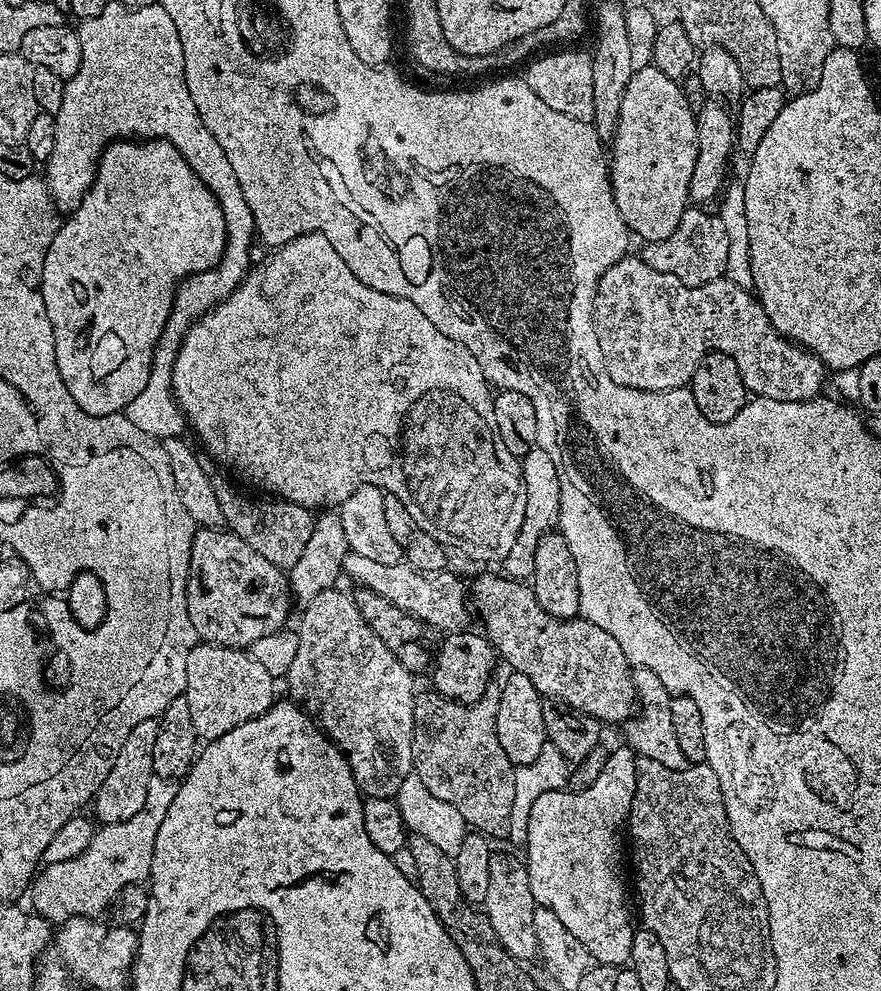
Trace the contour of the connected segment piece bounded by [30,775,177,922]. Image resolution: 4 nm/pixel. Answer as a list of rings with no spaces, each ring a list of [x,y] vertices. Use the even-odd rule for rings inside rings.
[[[152,775],[150,786],[146,791],[146,802],[142,805],[142,810],[132,818],[113,824],[105,824],[97,827],[85,852],[66,862],[54,862],[44,864],[42,870],[36,876],[36,881],[32,884],[32,904],[31,911],[36,915],[44,917],[49,922],[63,922],[70,918],[86,916],[96,918],[107,913],[109,904],[122,890],[122,886],[130,886],[147,881],[152,875],[152,859],[154,858],[154,838],[158,838],[158,826],[162,826],[162,818],[166,818],[166,810],[170,810],[170,802],[174,802],[177,781],[170,778]]]

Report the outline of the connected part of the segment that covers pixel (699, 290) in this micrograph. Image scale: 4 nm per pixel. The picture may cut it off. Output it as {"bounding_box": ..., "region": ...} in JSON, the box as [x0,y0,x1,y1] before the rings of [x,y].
{"bounding_box":[592,254,826,402],"region":[[[629,254],[623,256],[618,262],[614,262],[610,266],[610,270],[606,270],[606,274],[602,274],[594,298],[594,318],[592,321],[598,330],[598,342],[602,346],[602,358],[606,362],[606,370],[610,374],[610,378],[614,378],[614,382],[618,382],[618,386],[641,388],[647,392],[669,392],[675,388],[682,388],[691,385],[694,370],[707,352],[725,352],[730,354],[730,358],[734,358],[734,362],[738,362],[742,382],[748,387],[748,391],[753,397],[765,396],[766,398],[774,398],[778,402],[802,402],[803,400],[815,400],[825,391],[824,375],[826,375],[826,369],[821,360],[813,352],[807,352],[800,345],[794,344],[782,334],[778,334],[778,330],[774,330],[770,318],[766,318],[766,310],[755,295],[749,289],[738,286],[734,281],[727,278],[706,282],[702,286],[691,288],[683,284],[678,278],[674,278],[674,274],[662,274],[662,270],[654,270],[654,266],[647,264],[639,255]]]}

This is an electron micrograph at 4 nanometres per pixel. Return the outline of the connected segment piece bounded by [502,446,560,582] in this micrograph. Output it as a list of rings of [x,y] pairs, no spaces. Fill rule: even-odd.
[[[539,446],[531,448],[520,460],[520,465],[522,478],[526,482],[526,518],[522,522],[518,542],[514,542],[514,550],[510,550],[508,557],[503,560],[502,568],[513,580],[524,582],[534,574],[534,550],[538,542],[560,523],[560,483],[558,466],[554,466],[550,454]]]

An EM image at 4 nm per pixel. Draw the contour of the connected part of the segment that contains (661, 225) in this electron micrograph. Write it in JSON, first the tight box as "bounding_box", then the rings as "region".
{"bounding_box":[610,66,698,242],"region":[[[655,66],[640,67],[633,71],[626,86],[622,110],[618,114],[616,135],[610,141],[610,175],[614,202],[629,233],[636,235],[637,232],[642,238],[641,241],[651,242],[670,238],[678,222],[682,222],[682,214],[690,207],[688,195],[690,178],[694,174],[694,162],[698,158],[698,134],[696,116],[688,109],[688,104],[680,93],[680,84]]]}

